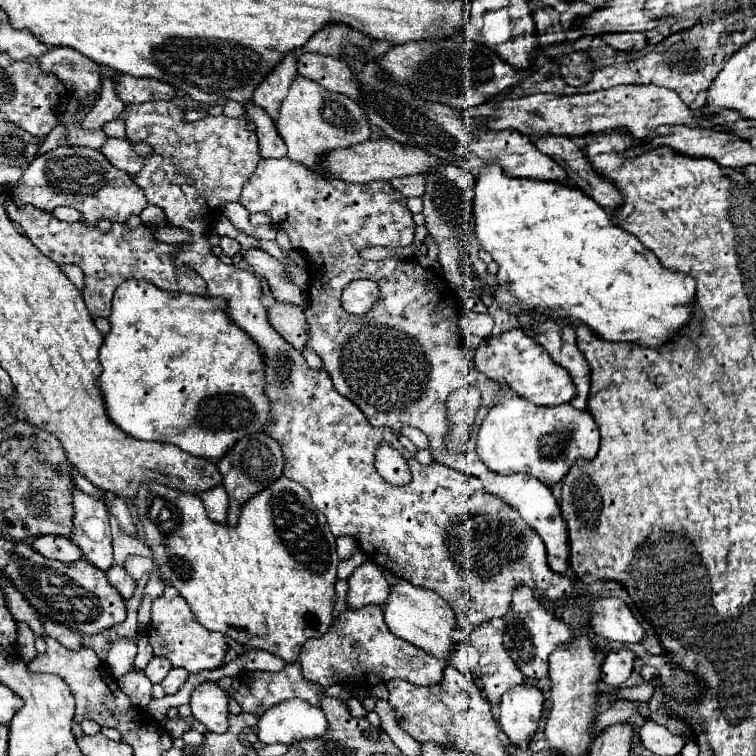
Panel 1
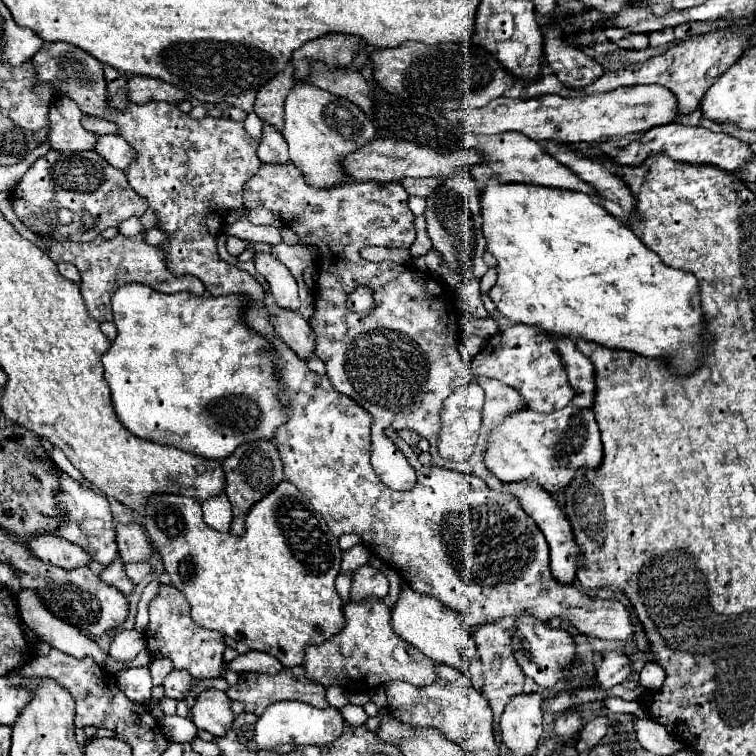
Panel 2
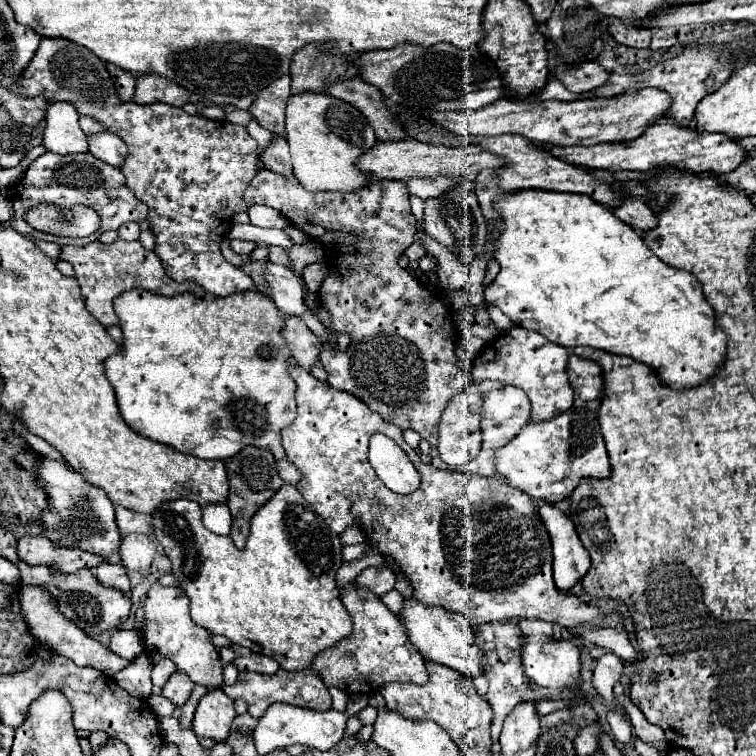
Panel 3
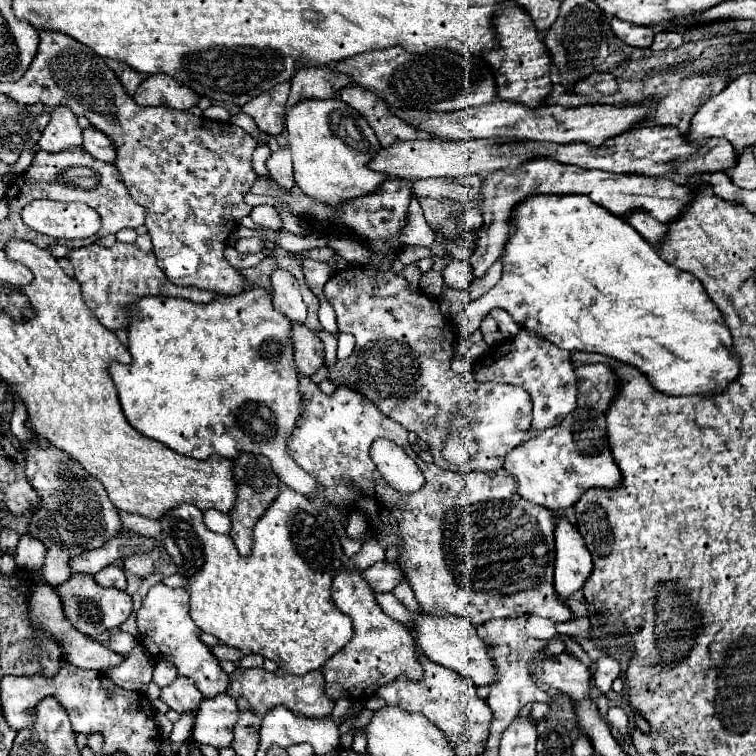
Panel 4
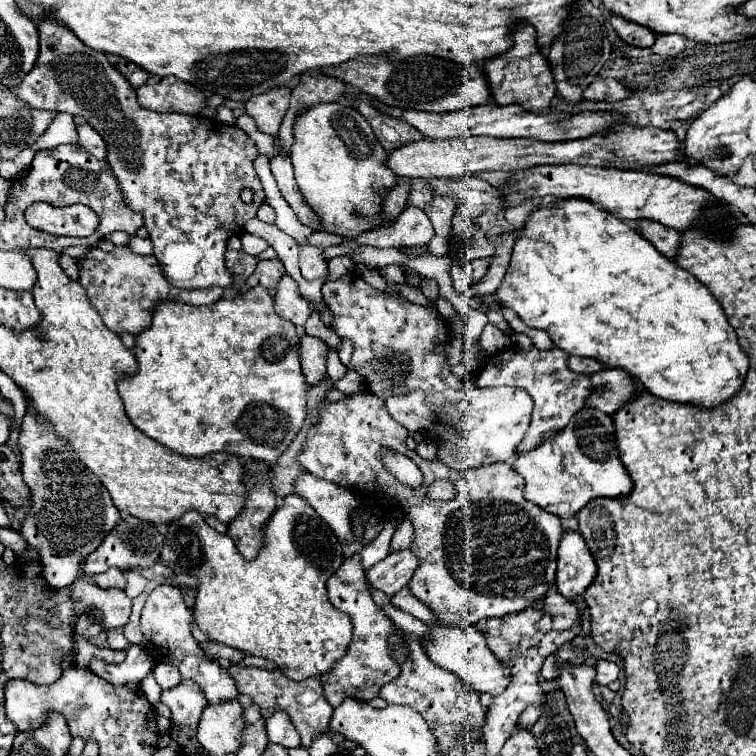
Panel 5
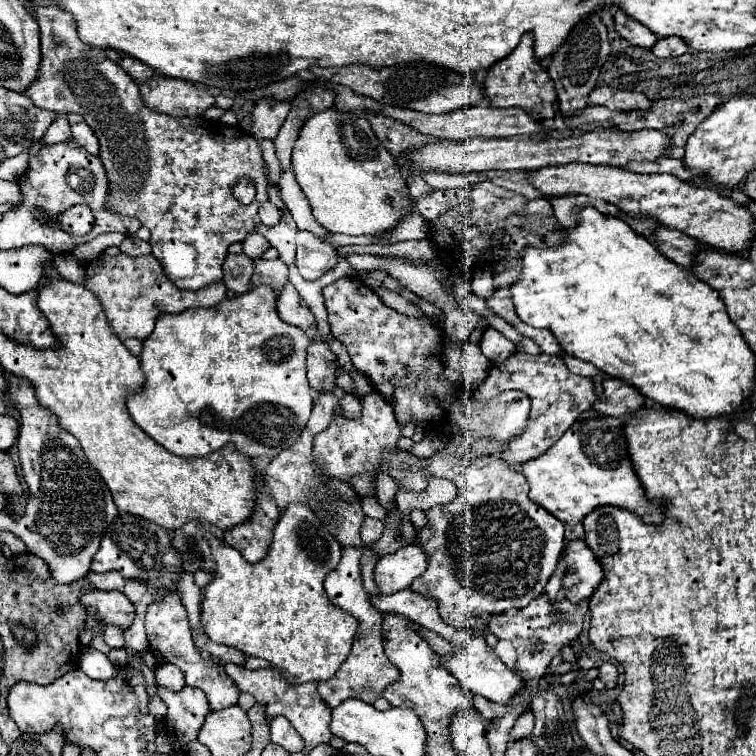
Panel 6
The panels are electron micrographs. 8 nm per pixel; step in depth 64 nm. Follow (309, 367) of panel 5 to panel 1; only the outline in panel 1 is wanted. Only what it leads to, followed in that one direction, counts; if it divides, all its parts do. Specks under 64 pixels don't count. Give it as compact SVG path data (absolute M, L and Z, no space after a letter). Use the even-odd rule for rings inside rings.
M274 304L268 308L268 318L274 330L296 350L304 350L308 344L308 330L304 312L294 304Z

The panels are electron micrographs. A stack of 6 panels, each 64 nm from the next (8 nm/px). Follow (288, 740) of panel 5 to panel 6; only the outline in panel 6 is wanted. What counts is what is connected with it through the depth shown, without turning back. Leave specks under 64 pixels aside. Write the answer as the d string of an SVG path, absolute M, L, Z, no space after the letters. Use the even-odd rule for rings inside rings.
M276 716L270 722L270 732L272 732L272 742L282 746L286 752L302 752L304 740L286 718Z

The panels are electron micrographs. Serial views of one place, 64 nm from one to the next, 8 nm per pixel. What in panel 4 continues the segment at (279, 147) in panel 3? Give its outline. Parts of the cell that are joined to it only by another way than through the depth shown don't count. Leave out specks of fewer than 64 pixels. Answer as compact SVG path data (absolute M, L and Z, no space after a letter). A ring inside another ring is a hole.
M280 148L278 152L272 152L272 156L268 158L268 170L270 176L278 182L278 186L282 186L282 190L290 192L294 186L294 178L292 178L292 158L290 158L290 150L288 148Z

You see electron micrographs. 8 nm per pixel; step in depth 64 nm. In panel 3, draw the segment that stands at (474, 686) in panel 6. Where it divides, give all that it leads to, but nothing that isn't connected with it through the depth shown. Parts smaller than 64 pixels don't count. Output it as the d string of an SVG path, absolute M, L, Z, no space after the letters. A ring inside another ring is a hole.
M404 600L404 610L400 614L400 620L408 630L410 642L420 650L424 660L432 660L442 666L454 668L466 678L478 678L480 674L484 674L482 650L476 646L474 630L470 628L468 620L462 614L442 608L426 608L418 600Z

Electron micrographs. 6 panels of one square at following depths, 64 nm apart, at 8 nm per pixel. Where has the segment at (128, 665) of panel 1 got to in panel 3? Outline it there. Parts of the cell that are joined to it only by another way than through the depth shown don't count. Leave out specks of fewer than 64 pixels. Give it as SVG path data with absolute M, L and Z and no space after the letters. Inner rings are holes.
M116 630L110 638L110 650L126 660L142 654L142 636L138 630Z

